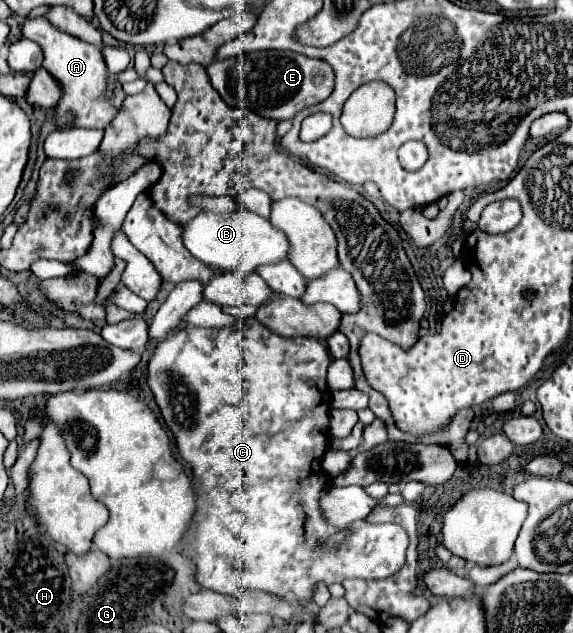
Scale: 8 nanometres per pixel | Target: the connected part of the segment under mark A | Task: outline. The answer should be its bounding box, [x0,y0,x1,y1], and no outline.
[22,16,116,128]

